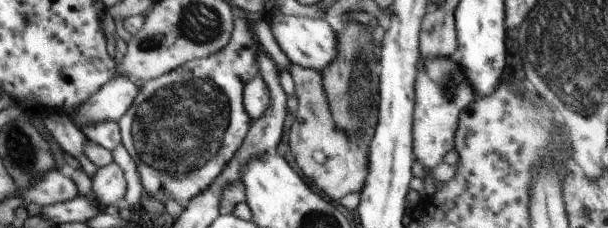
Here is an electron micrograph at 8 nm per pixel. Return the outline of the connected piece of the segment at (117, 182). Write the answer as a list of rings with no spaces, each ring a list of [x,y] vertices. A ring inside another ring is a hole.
[[[112,161],[106,166],[98,168],[92,179],[92,193],[103,210],[117,210],[124,206],[127,183],[124,179],[124,171],[118,163]]]

